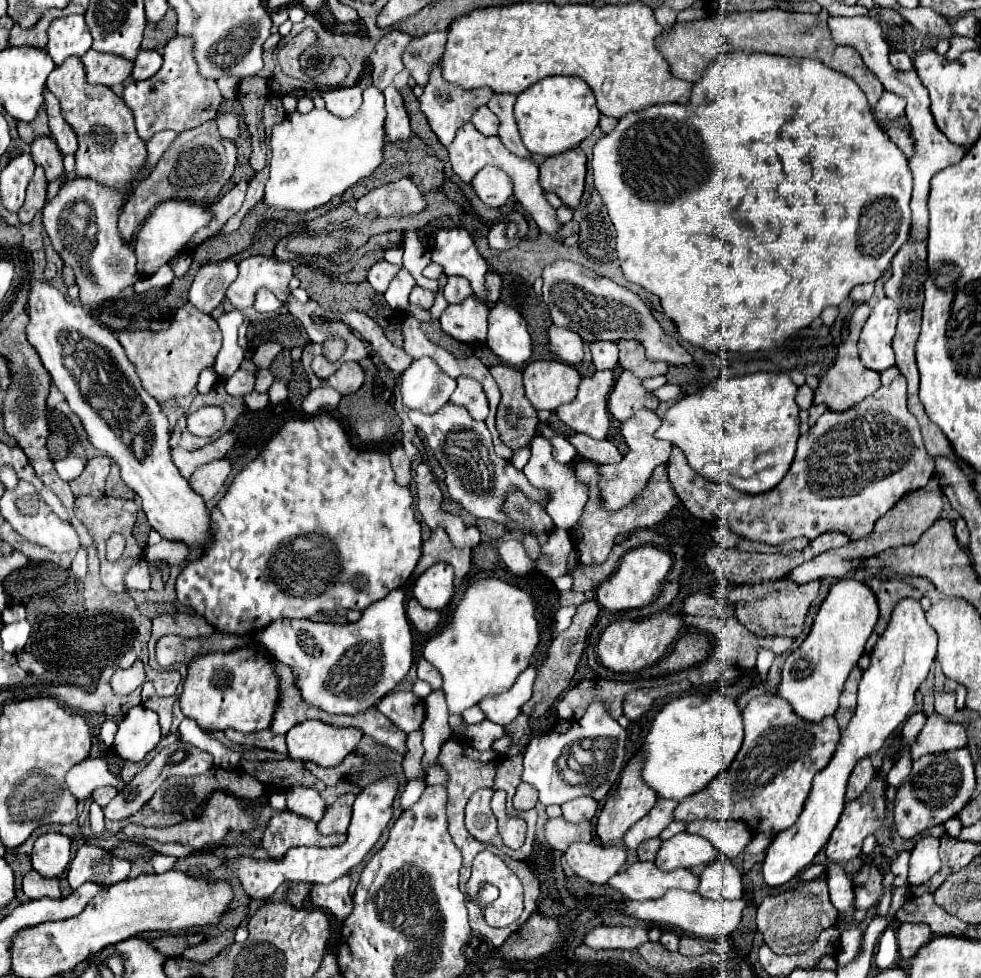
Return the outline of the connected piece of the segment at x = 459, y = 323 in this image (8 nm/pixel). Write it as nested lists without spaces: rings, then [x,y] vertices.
[[[471,295],[463,303],[449,305],[439,321],[441,329],[453,339],[463,343],[475,343],[485,341],[487,315],[489,307],[483,307],[483,303],[475,303],[475,295]]]

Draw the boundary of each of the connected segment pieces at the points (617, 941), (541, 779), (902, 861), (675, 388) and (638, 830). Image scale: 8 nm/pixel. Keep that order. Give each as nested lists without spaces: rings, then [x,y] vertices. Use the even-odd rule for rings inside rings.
[[[599,925],[585,935],[585,945],[591,949],[637,949],[645,941],[645,927],[627,925]]]
[[[595,701],[587,707],[583,717],[573,723],[569,733],[559,735],[551,731],[531,741],[523,757],[525,769],[521,779],[539,791],[539,801],[543,805],[561,805],[581,795],[601,801],[611,791],[625,765],[625,741],[627,733],[609,715],[607,703]]]
[[[903,849],[903,851],[899,851],[897,853],[897,857],[893,859],[893,863],[891,863],[891,873],[895,873],[897,875],[897,879],[895,879],[895,887],[899,887],[899,885],[905,885],[907,883],[907,867],[909,867],[909,849]]]
[[[667,383],[667,385],[663,385],[663,387],[659,387],[657,389],[657,393],[655,393],[661,401],[679,401],[679,399],[683,399],[685,397],[685,389],[681,387],[681,385],[673,385],[673,383]]]
[[[657,799],[655,807],[641,819],[635,823],[635,827],[631,827],[625,837],[623,837],[623,845],[631,851],[637,849],[641,841],[651,839],[651,837],[659,837],[659,833],[673,821],[673,811],[675,811],[677,803],[675,801],[667,801],[667,799]]]

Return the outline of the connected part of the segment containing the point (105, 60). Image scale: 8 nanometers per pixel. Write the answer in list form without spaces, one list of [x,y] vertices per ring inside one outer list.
[[[87,51],[81,57],[83,65],[85,65],[85,73],[89,75],[89,83],[99,83],[99,85],[119,85],[123,83],[131,71],[133,71],[133,61],[123,59],[119,55],[107,55],[107,53],[99,53],[99,51]]]

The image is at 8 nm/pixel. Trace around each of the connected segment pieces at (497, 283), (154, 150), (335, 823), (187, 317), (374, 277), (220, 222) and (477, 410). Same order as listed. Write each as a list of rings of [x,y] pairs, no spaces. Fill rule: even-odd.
[[[497,273],[487,275],[487,301],[495,303],[497,297],[499,297],[499,291],[501,291],[501,279],[499,279],[499,275]]]
[[[159,131],[155,137],[151,137],[151,141],[147,141],[147,151],[149,151],[149,159],[147,159],[147,167],[153,169],[159,161],[159,157],[167,151],[167,147],[179,137],[179,133],[175,131]]]
[[[347,793],[341,795],[333,805],[327,807],[325,817],[317,823],[317,829],[321,835],[333,835],[333,833],[347,833],[349,821],[351,821],[351,805],[355,801],[355,795]]]
[[[191,303],[183,305],[169,329],[165,331],[119,331],[119,343],[123,345],[127,357],[137,365],[137,373],[143,381],[143,387],[159,403],[177,401],[193,393],[199,373],[205,367],[215,363],[215,357],[221,349],[221,331],[211,315],[201,313]]]
[[[379,261],[379,263],[375,263],[375,265],[371,267],[371,271],[369,271],[369,275],[367,275],[367,281],[371,283],[371,287],[373,287],[375,291],[385,293],[387,287],[389,287],[389,283],[391,283],[391,279],[397,275],[399,269],[401,269],[401,267],[397,267],[397,265],[391,265],[391,263],[387,263],[387,261]]]
[[[239,181],[223,199],[219,199],[219,201],[215,201],[213,205],[211,205],[211,209],[213,209],[213,217],[215,219],[211,219],[211,223],[207,225],[207,227],[203,227],[193,239],[191,239],[191,243],[189,243],[189,247],[191,245],[195,245],[195,243],[201,243],[201,241],[205,241],[207,237],[211,237],[211,235],[215,235],[239,209],[241,209],[241,205],[243,205],[243,201],[245,201],[245,193],[247,193],[247,187],[249,187],[249,183],[247,181]]]
[[[461,375],[457,379],[457,389],[451,395],[451,403],[467,407],[471,417],[477,419],[477,421],[485,421],[487,419],[487,411],[489,411],[487,397],[483,395],[483,387],[479,387],[479,381],[475,381],[471,377],[463,377]]]

